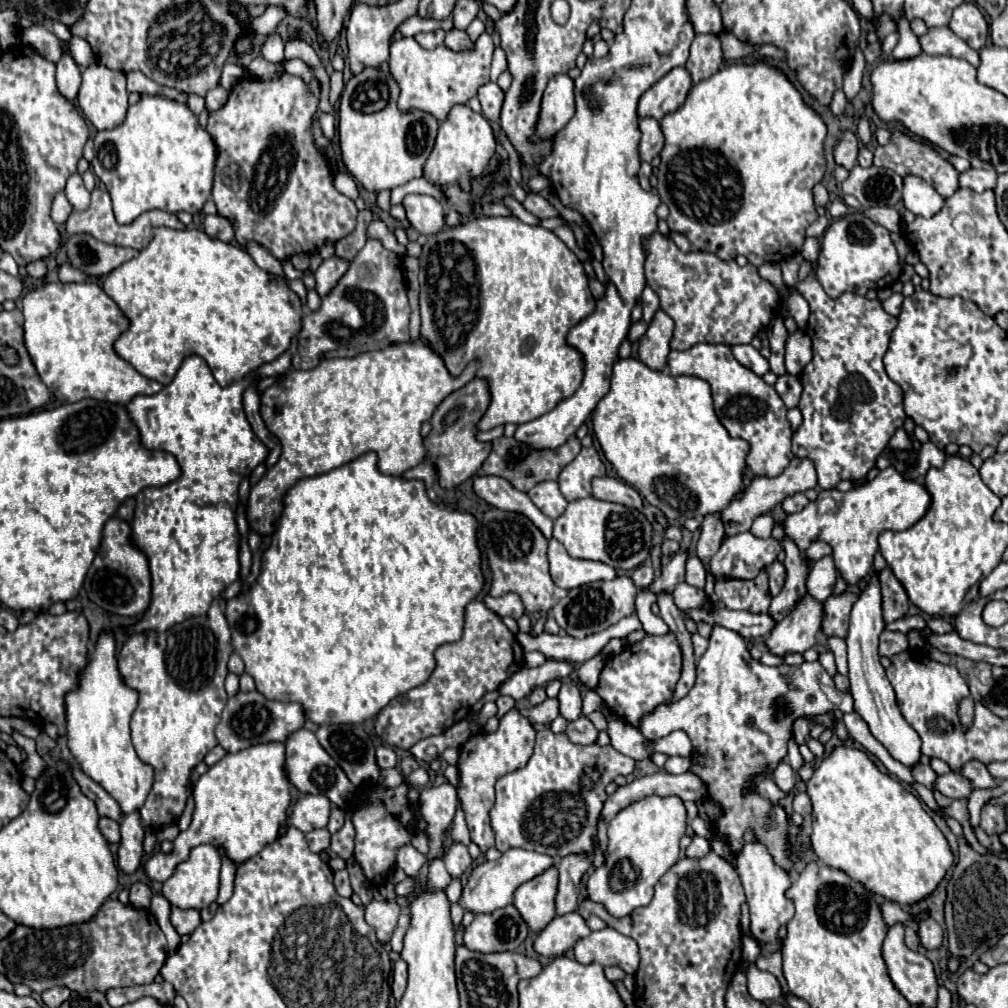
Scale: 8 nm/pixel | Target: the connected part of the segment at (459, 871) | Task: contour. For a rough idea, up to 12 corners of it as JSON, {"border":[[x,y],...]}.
{"border":[[452,842],[444,862],[452,878],[472,864],[468,848]]}

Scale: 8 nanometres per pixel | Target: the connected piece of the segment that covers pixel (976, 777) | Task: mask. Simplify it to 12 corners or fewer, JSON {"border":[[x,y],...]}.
{"border":[[968,762],[960,774],[974,788],[996,788],[996,778],[982,762]]}

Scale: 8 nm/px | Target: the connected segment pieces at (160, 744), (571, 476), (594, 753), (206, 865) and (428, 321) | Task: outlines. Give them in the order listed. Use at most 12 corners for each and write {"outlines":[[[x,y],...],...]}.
{"outlines":[[[218,600],[118,652],[154,768],[144,828],[182,816],[218,746],[230,628]],[[582,452],[560,472],[568,502],[590,496],[590,482],[604,476],[598,452]],[[536,732],[496,782],[496,848],[590,854],[604,788],[634,770],[608,746]],[[192,848],[164,882],[180,910],[202,910],[218,896],[220,854]],[[470,218],[428,236],[420,336],[478,362],[476,430],[576,392],[594,310],[554,232]]]}

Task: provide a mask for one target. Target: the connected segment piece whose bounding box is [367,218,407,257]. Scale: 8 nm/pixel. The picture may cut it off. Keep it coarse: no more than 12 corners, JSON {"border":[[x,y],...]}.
{"border":[[374,218],[367,229],[369,238],[402,257],[406,247],[394,232]]}

